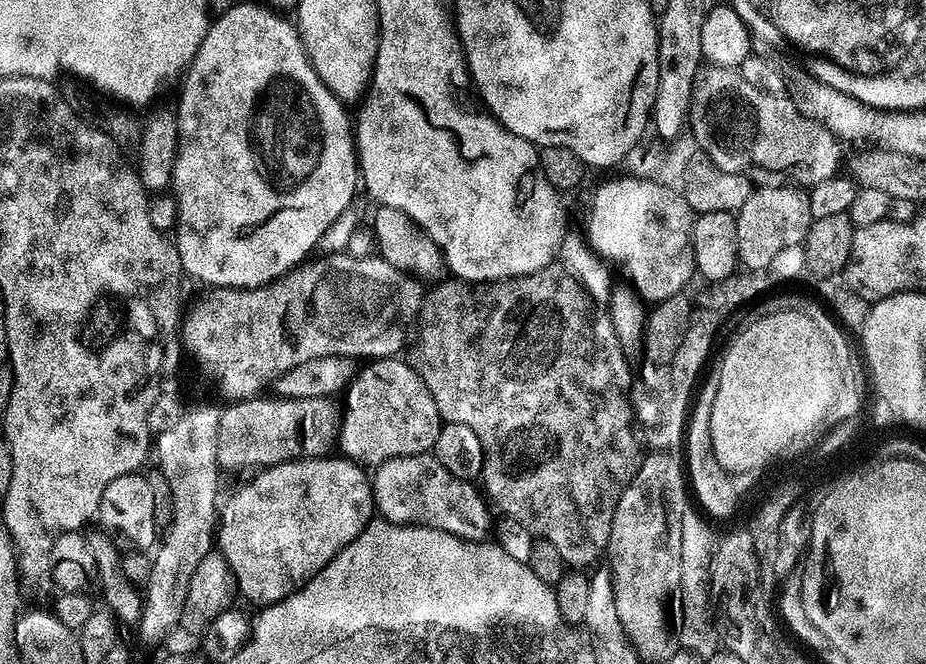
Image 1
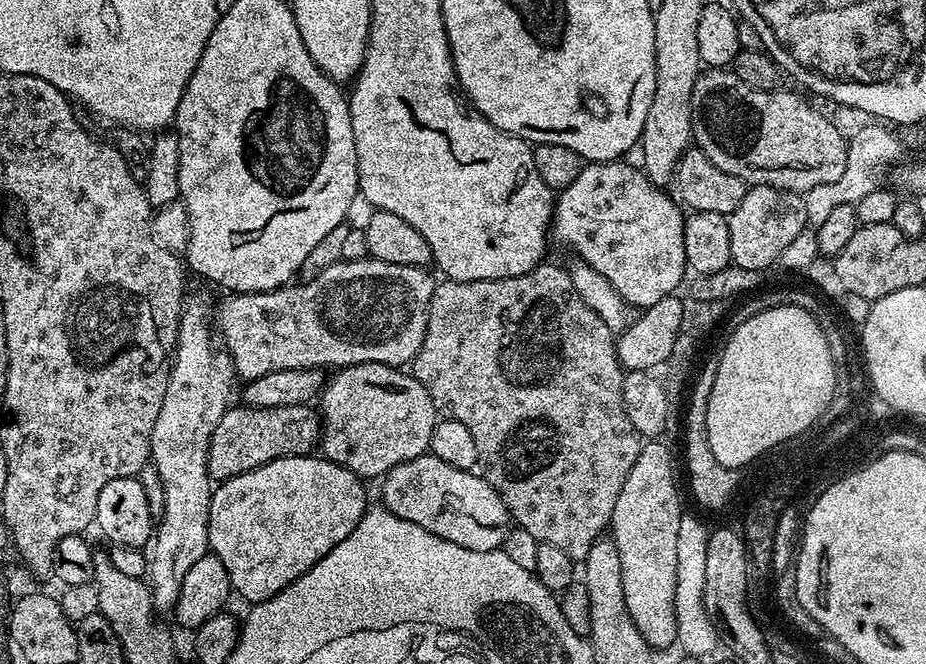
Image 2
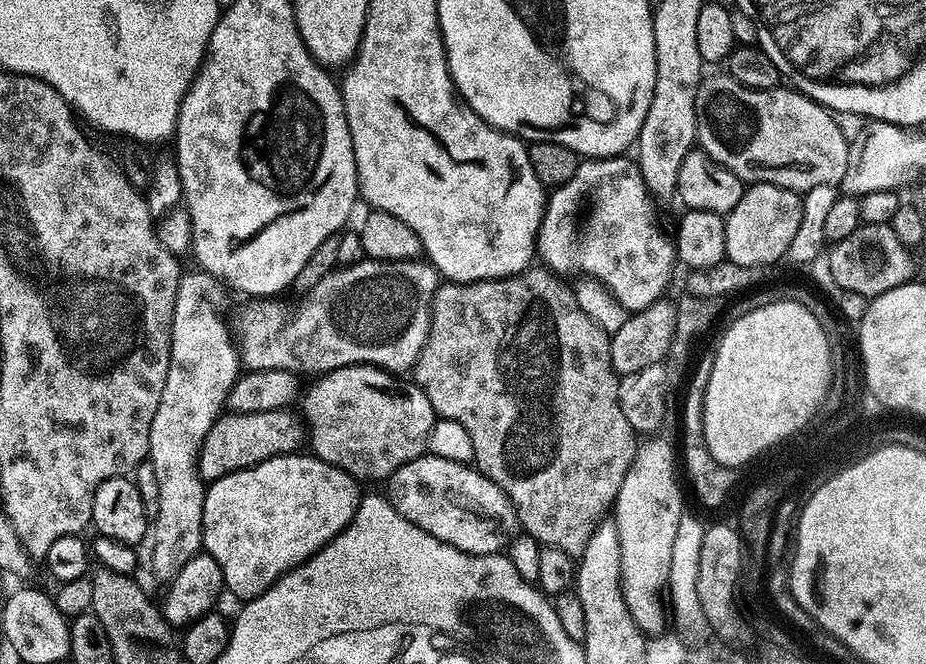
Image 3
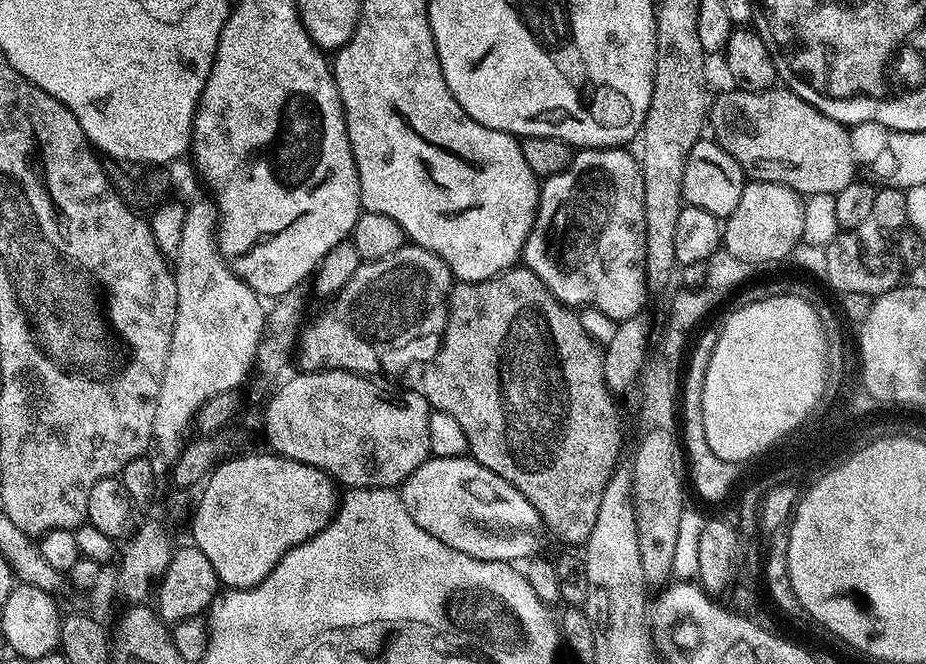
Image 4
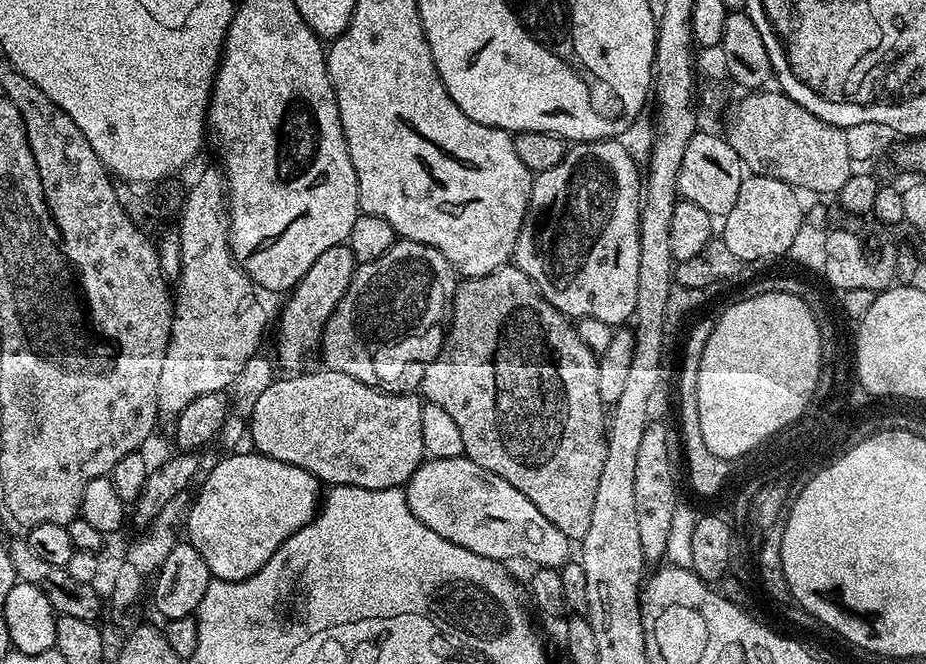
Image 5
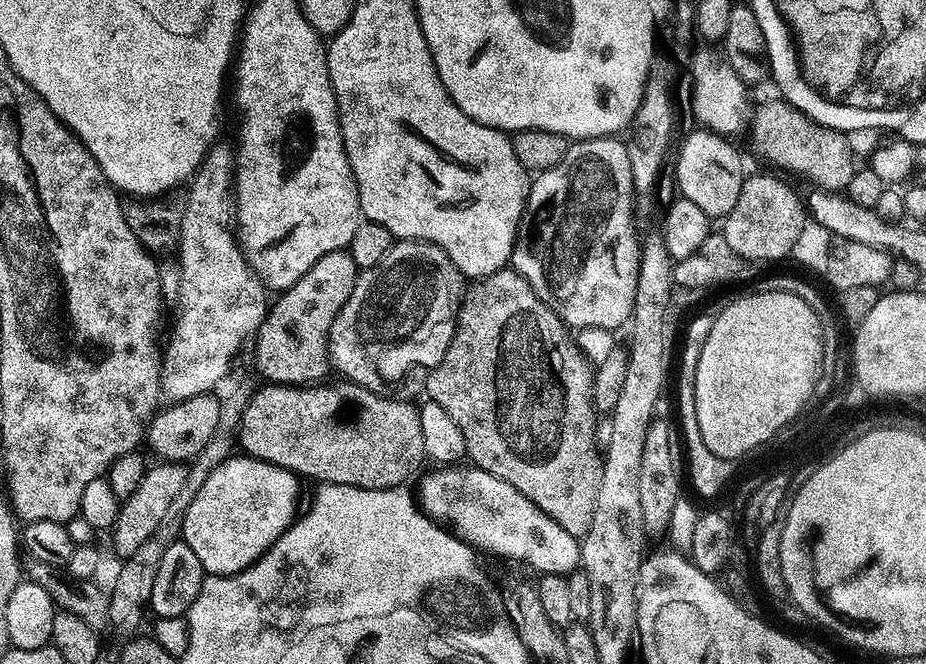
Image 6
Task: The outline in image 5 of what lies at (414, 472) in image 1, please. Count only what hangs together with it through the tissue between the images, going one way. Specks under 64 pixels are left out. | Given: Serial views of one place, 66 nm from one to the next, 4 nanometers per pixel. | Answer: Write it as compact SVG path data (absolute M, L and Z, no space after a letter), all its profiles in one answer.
M467 456L425 459L406 485L408 505L434 534L462 546L479 556L508 562L511 556L525 556L541 568L559 569L569 559L570 541L510 482L490 470L482 470Z

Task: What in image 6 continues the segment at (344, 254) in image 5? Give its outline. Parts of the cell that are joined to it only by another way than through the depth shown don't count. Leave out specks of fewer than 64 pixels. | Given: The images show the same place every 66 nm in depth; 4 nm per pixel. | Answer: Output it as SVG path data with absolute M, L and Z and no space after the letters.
M346 250L322 254L298 282L283 289L271 301L268 313L254 337L254 358L264 380L287 386L312 386L330 372L328 335L334 318L346 306L356 285L358 269Z

